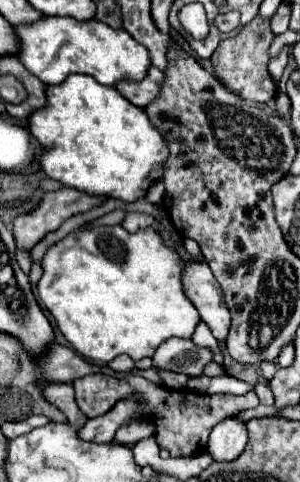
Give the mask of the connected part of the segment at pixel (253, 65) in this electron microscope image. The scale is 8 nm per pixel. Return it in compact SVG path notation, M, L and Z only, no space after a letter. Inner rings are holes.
M256 16L252 22L242 26L242 30L234 38L226 38L224 42L220 42L212 54L212 66L216 68L218 78L244 100L270 102L278 92L278 84L272 80L268 72L268 48L272 40L274 32L270 30L270 20Z

